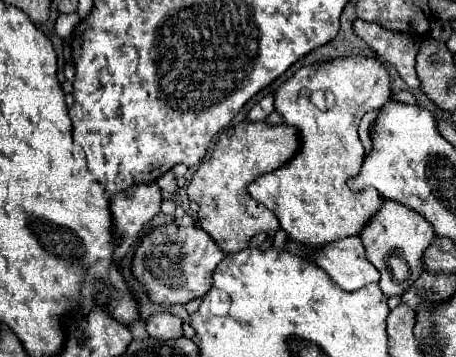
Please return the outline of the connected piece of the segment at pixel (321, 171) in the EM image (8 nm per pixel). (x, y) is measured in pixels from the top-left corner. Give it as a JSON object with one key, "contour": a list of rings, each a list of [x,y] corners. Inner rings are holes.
{"contour":[[[361,55],[305,65],[275,91],[275,111],[283,117],[285,125],[297,129],[299,149],[285,165],[251,181],[247,191],[257,203],[277,215],[289,239],[309,247],[321,247],[349,235],[359,235],[365,223],[381,207],[381,197],[375,189],[351,193],[347,177],[359,171],[365,155],[357,135],[361,117],[367,111],[379,109],[389,95],[391,81],[385,67]],[[315,91],[331,93],[331,105],[323,109],[313,105],[311,95]]]}

